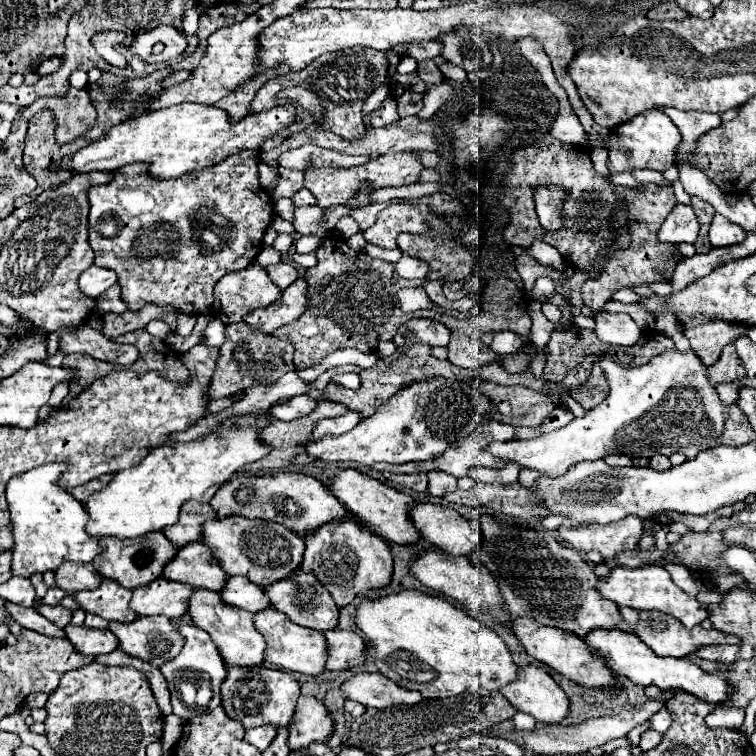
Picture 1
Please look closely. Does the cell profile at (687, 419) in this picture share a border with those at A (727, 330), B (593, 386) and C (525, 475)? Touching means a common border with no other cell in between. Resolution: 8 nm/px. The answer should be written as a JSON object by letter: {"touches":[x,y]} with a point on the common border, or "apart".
{"A":{"touches":[699,358]},"B":{"touches":[608,386]},"C":{"touches":[533,470]}}

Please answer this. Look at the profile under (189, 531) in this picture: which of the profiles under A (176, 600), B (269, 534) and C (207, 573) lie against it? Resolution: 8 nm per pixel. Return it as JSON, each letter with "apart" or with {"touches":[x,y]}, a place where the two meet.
{"A":"apart","B":{"touches":[203,525]},"C":{"touches":[189,543]}}

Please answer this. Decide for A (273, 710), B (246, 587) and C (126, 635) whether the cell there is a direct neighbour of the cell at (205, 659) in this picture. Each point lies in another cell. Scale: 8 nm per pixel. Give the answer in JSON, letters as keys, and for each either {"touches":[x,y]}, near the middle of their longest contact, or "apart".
{"A":{"touches":[221,685]},"B":"apart","C":{"touches":[179,651]}}

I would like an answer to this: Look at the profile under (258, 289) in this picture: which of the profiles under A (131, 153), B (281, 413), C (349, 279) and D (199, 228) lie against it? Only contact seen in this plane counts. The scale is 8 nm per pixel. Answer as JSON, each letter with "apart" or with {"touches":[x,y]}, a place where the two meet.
{"A":"apart","B":"apart","C":"apart","D":{"touches":[223,276]}}

